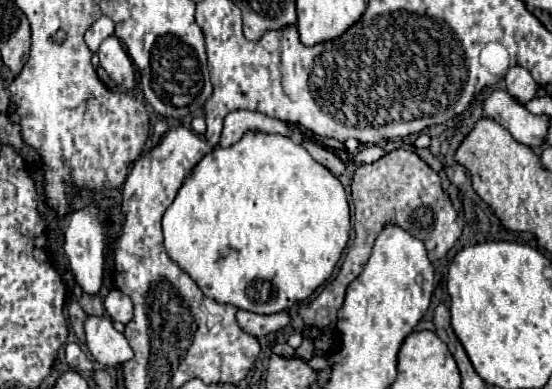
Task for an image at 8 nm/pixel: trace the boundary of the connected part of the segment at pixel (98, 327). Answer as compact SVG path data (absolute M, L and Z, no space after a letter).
M88 316L84 332L90 354L104 366L116 366L134 356L126 338L114 330L112 320L106 316Z

